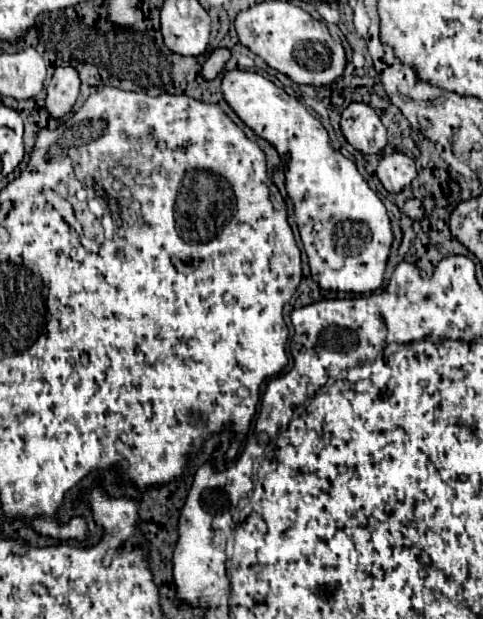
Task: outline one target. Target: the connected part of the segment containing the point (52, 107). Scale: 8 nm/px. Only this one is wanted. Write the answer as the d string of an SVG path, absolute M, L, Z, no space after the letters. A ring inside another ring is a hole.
M56 67L48 83L46 109L54 119L64 117L76 103L80 93L80 77L74 67Z

